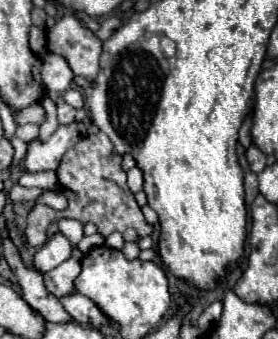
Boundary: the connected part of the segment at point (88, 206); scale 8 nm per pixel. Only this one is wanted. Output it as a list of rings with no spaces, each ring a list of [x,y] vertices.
[[[104,133],[88,135],[78,147],[72,151],[66,151],[66,157],[62,159],[62,167],[58,167],[58,183],[62,193],[68,199],[66,211],[54,211],[46,205],[36,205],[28,215],[28,227],[26,227],[26,239],[32,247],[40,247],[40,235],[46,235],[48,225],[52,221],[58,221],[62,217],[78,219],[82,223],[92,221],[98,227],[98,233],[108,237],[114,231],[124,235],[126,241],[136,241],[152,235],[154,227],[146,223],[134,193],[126,185],[126,171],[122,169],[122,155],[114,153],[112,141]]]

